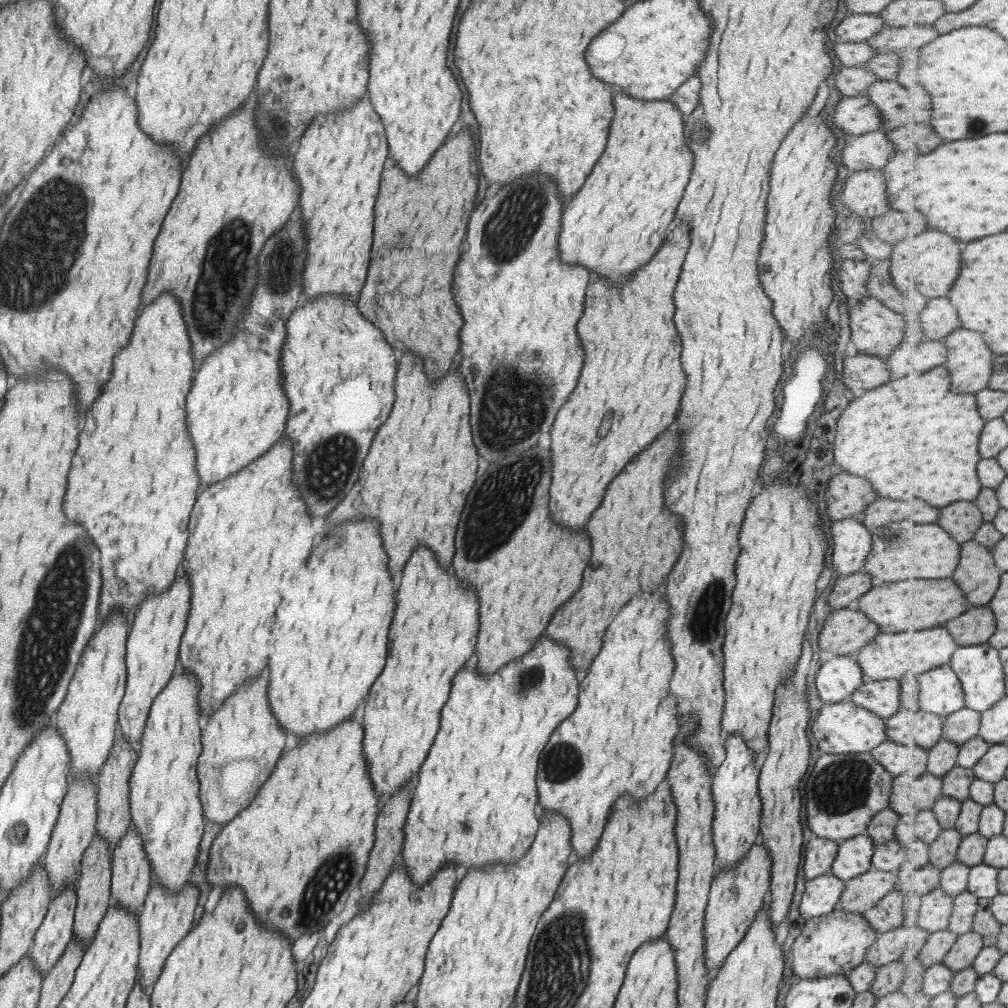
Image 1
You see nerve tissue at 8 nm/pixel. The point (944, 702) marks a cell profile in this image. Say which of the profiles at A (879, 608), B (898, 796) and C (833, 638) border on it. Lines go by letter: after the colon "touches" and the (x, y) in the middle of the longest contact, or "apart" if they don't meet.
A: apart
B: apart
C: apart

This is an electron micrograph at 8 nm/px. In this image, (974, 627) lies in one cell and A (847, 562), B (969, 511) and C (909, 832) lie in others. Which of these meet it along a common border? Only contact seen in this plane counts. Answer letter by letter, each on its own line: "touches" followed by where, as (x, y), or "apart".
A: apart
B: apart
C: apart

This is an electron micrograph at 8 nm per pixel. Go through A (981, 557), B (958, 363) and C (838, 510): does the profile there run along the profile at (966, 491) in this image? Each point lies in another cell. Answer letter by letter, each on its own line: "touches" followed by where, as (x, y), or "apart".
A: apart
B: touches (952, 385)
C: touches (863, 478)

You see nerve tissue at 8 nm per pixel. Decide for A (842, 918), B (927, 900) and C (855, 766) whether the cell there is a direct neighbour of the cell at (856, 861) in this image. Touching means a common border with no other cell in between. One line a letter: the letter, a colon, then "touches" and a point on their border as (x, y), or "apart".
A: apart
B: apart
C: touches (850, 837)

